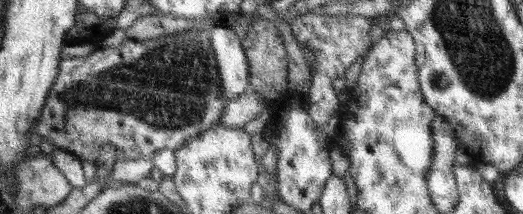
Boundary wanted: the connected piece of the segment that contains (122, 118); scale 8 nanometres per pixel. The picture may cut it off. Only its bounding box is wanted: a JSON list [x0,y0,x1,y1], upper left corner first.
[33,27,225,163]

